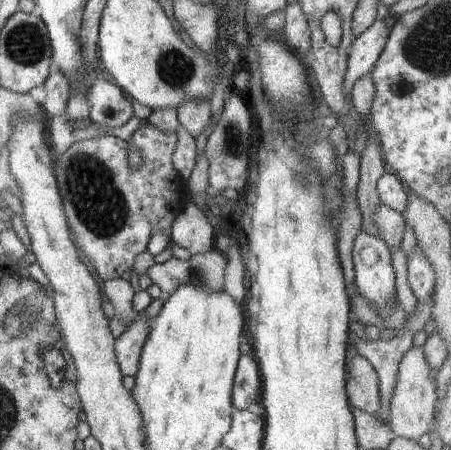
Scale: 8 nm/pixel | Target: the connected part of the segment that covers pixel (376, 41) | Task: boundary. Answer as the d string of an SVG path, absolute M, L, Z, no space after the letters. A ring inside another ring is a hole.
M377 18L371 28L367 28L354 40L347 55L348 66L343 82L343 90L345 90L345 96L349 98L349 102L352 102L351 92L355 82L361 76L372 73L379 56L385 49L388 38L389 31L385 22Z

